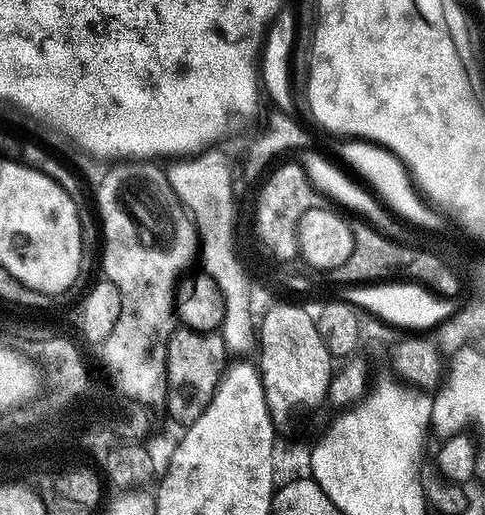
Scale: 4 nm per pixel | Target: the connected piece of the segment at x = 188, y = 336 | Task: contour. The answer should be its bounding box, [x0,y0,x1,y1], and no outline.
[167,328,229,421]

